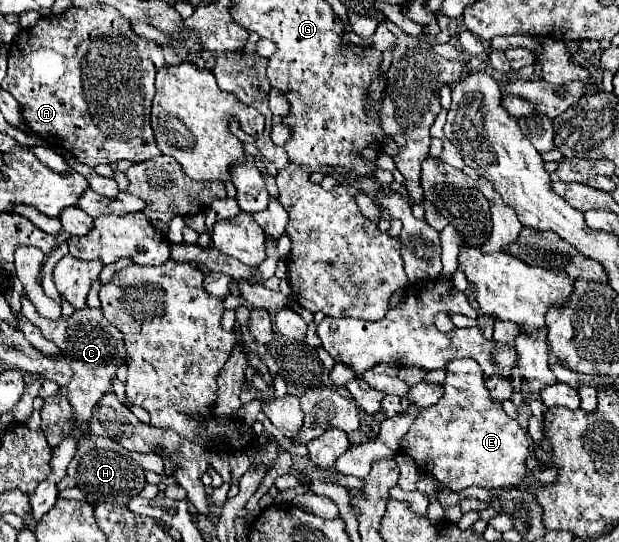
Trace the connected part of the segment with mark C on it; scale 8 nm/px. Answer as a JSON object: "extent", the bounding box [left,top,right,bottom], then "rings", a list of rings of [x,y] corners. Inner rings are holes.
{"extent":[22,295,128,521],"rings":[[[22,295],[22,315],[26,315],[34,325],[38,325],[38,329],[42,331],[42,335],[54,343],[60,351],[62,351],[62,359],[66,363],[70,363],[74,375],[72,375],[72,383],[68,383],[66,387],[62,387],[58,393],[64,395],[68,399],[68,403],[72,405],[74,409],[74,433],[66,435],[62,439],[62,443],[58,443],[58,447],[52,449],[52,459],[50,459],[50,467],[52,467],[52,473],[48,475],[46,481],[42,481],[34,495],[30,495],[30,505],[32,505],[32,515],[36,521],[40,521],[40,517],[50,511],[56,503],[56,497],[58,497],[58,489],[56,489],[56,483],[66,477],[66,467],[70,463],[70,459],[74,457],[74,451],[78,447],[78,441],[82,435],[90,435],[90,421],[92,421],[92,413],[94,413],[94,407],[98,405],[98,401],[102,399],[102,395],[110,393],[112,391],[112,381],[116,377],[116,371],[118,367],[126,365],[128,359],[126,359],[126,347],[124,347],[124,339],[122,339],[122,333],[102,315],[102,309],[94,309],[94,307],[82,307],[82,309],[74,309],[74,313],[70,317],[60,317],[58,321],[52,321],[52,319],[46,319],[46,317],[40,317],[36,311],[34,311],[34,305],[28,301],[26,295]]]}

